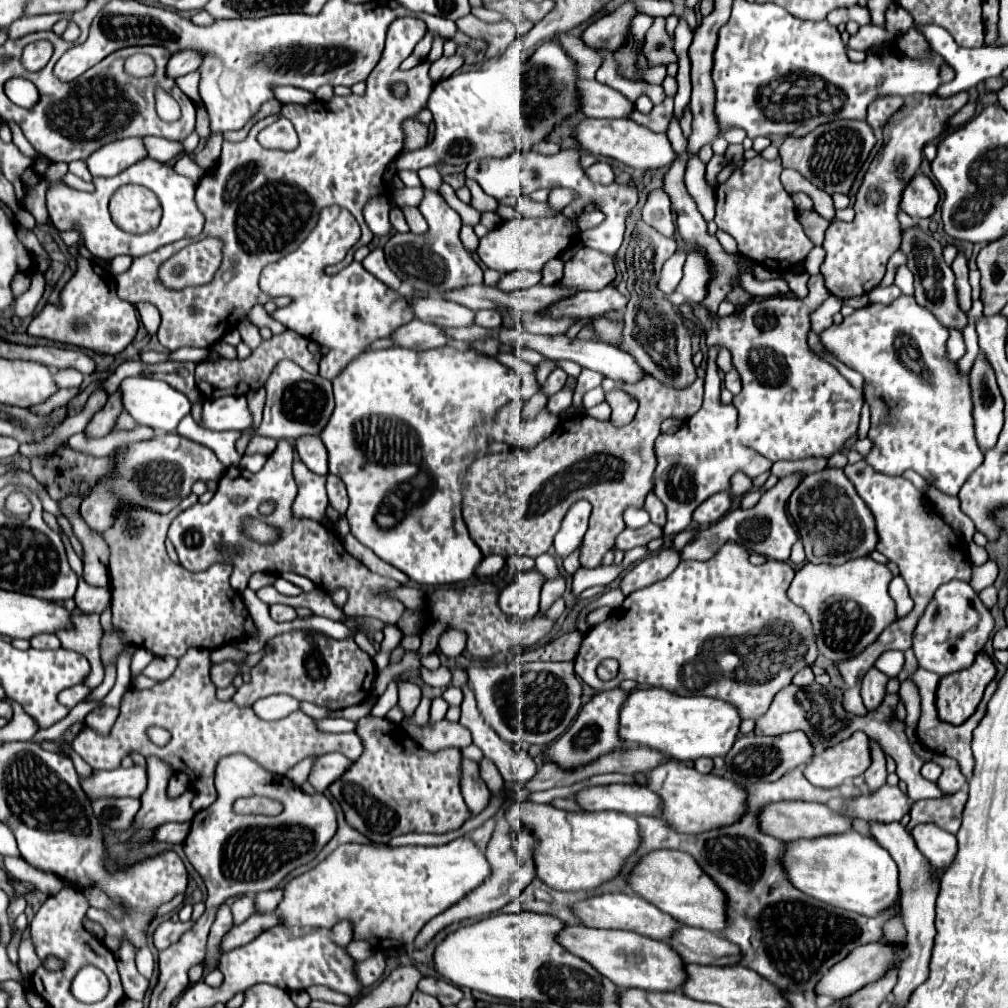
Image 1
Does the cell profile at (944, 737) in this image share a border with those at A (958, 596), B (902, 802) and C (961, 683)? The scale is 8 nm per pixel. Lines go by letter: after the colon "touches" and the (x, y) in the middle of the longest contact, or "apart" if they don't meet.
A: touches (928, 670)
B: apart
C: touches (950, 722)

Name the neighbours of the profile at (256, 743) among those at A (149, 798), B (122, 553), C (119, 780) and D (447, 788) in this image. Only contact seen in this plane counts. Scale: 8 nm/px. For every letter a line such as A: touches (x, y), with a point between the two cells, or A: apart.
A: touches (163, 760)
B: touches (194, 647)
C: touches (106, 769)
D: touches (362, 745)

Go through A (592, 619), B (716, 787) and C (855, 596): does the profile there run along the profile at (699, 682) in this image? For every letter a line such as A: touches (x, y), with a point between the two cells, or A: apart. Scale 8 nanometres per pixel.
A: touches (602, 621)
B: apart
C: touches (806, 613)

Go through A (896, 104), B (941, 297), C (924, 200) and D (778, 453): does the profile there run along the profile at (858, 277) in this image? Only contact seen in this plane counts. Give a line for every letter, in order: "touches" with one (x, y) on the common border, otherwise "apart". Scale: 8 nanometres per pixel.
A: touches (893, 115)
B: touches (899, 238)
C: touches (903, 188)
D: touches (824, 284)

